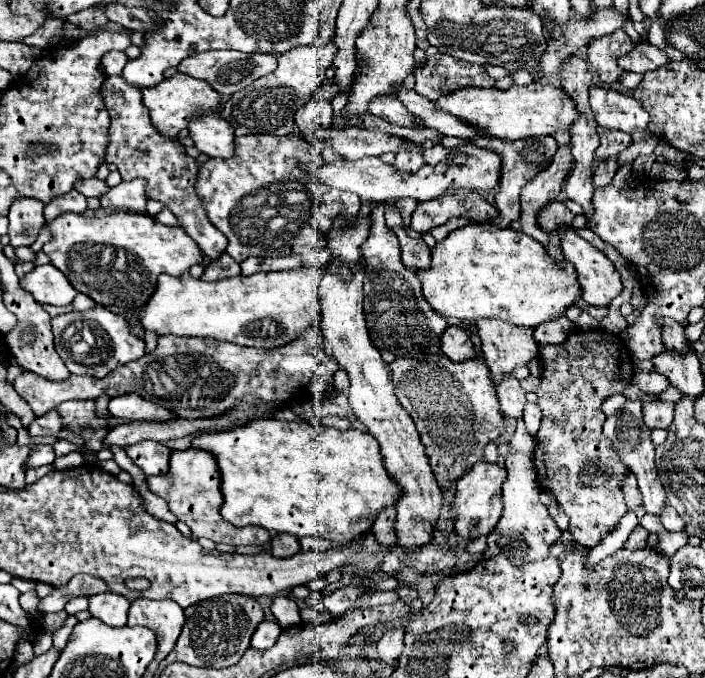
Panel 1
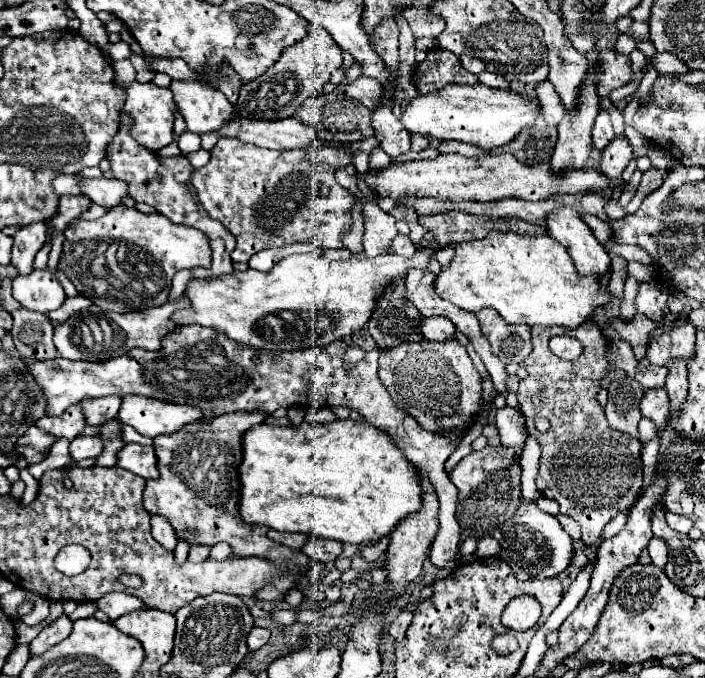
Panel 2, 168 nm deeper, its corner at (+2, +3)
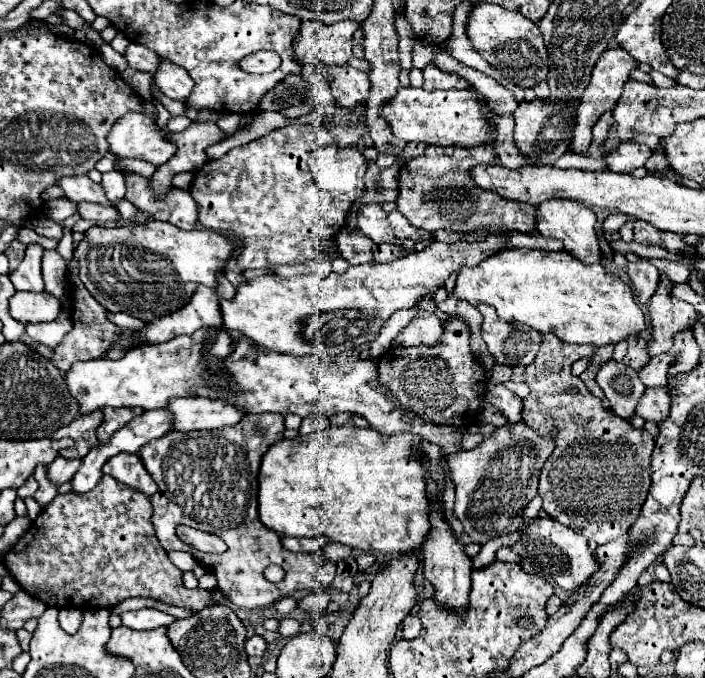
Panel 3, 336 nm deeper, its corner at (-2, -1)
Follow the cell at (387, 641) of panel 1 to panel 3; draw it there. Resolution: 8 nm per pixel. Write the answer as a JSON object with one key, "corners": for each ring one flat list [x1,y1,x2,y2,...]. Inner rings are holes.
{"corners":[[406,616,404,618,404,626,402,626,402,638,404,640,414,640,422,630,420,618,418,616]]}

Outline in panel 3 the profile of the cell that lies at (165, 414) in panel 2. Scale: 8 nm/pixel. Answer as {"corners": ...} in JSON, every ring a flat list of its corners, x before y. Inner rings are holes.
{"corners":[[176,398,168,402,166,410,172,416,172,430,178,432,232,426,244,416,238,408,232,408,220,400,204,398]]}

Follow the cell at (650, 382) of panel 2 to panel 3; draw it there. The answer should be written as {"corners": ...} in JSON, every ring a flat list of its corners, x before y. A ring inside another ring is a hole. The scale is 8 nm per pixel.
{"corners":[[670,354,654,356,654,358,650,358,650,362,638,372,638,378,640,378,648,388,666,386,666,372,668,372,670,362,672,362,672,356,670,356]]}

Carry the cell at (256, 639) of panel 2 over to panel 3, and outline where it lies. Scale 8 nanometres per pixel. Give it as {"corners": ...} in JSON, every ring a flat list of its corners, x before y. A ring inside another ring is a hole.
{"corners":[[252,636,246,642,246,652,248,656,262,656,266,652,266,640,262,636]]}

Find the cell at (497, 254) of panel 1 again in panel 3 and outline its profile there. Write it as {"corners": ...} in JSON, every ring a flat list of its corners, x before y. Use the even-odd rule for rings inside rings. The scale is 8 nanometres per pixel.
{"corners":[[504,248,486,260,482,260,474,268,460,268,456,286,452,294,458,300,466,300,472,306,478,304,490,304,496,308,500,320,504,322,518,322,526,324,540,334,554,332,560,340,572,342,572,344,616,344,618,340,626,338,628,334,638,334,646,328,644,314,640,306,634,300,634,292,628,284,624,284,622,278,608,272,602,264,584,266,578,260,574,260,566,250,560,252,548,252,548,250,530,250,530,248]]}

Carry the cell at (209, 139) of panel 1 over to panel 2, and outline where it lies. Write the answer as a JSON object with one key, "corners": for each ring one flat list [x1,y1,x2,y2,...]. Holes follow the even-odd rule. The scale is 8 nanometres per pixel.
{"corners":[[172,80,170,88,190,132,214,132,234,116,232,104,202,80]]}

